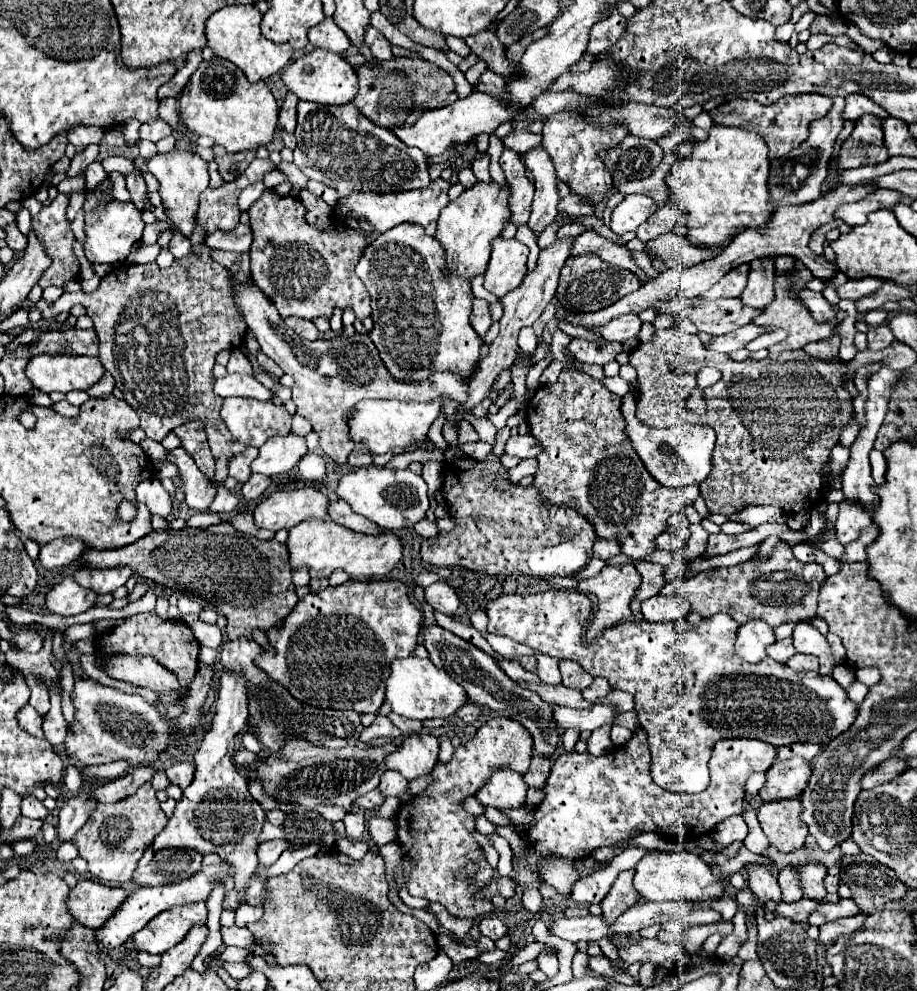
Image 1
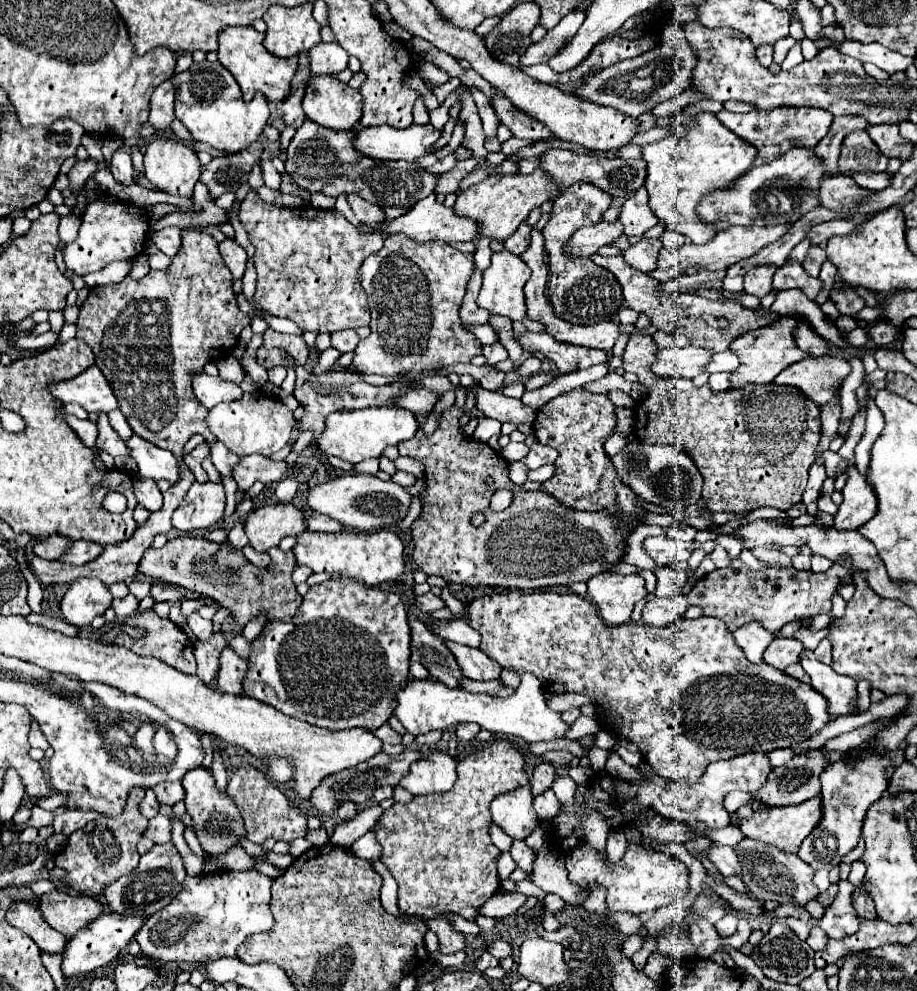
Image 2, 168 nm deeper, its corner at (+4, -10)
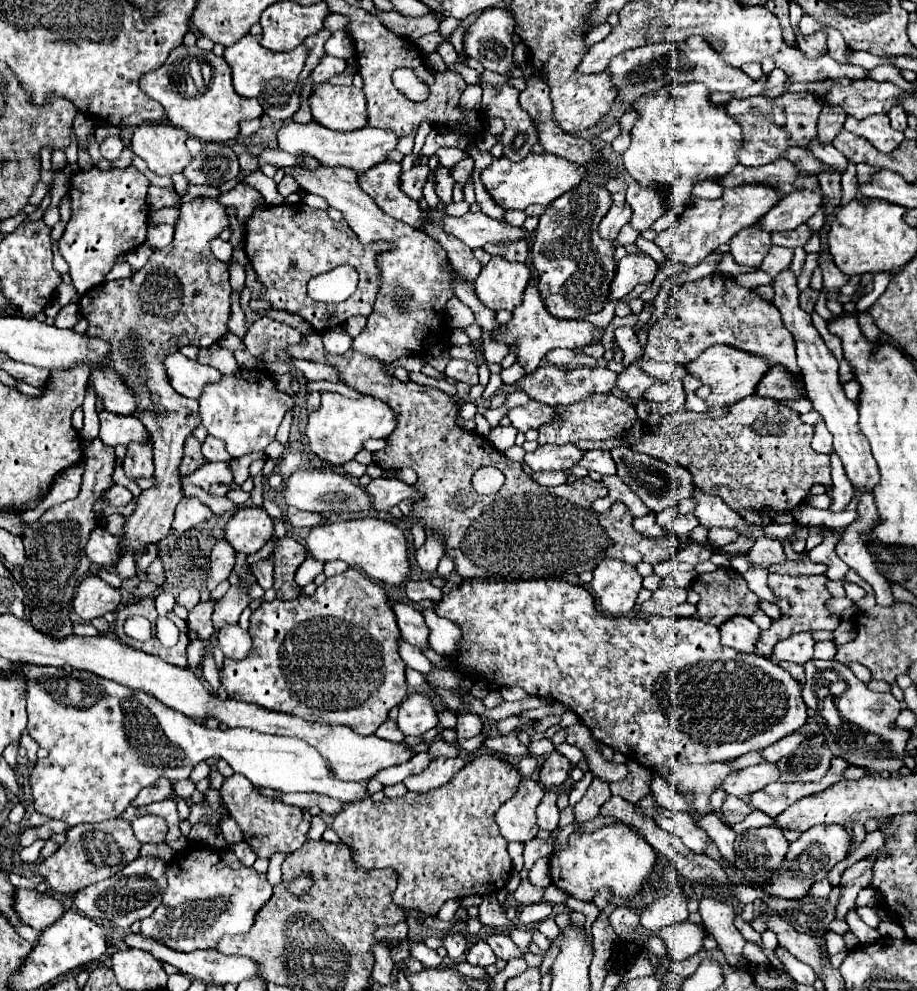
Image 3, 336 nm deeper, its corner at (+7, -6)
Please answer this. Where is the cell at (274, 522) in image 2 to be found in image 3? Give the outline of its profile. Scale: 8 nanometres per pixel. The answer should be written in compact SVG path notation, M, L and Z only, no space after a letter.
M264 507L238 509L226 523L226 539L234 551L252 555L272 539L274 519Z

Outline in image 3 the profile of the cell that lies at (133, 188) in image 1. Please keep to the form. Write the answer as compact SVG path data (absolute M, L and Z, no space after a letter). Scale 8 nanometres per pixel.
M108 137L102 145L100 145L100 153L104 159L118 159L120 153L124 149L124 143L120 137Z

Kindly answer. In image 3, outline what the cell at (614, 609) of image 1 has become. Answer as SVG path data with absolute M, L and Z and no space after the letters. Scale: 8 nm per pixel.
M604 559L596 565L596 569L592 573L594 573L594 579L592 579L590 587L600 601L600 609L610 617L626 615L634 607L638 591L642 589L642 577L636 571L636 567L630 567L618 559Z

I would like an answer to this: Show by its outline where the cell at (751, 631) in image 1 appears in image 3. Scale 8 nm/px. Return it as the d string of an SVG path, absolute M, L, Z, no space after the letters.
M734 617L734 621L726 621L726 625L720 625L722 645L732 647L740 653L756 653L756 643L760 641L760 627L750 617Z

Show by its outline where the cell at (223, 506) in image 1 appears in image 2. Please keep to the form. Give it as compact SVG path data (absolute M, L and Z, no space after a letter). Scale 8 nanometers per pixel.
M217 481L193 483L185 499L179 503L172 516L172 525L179 531L195 531L213 527L225 511L225 491Z

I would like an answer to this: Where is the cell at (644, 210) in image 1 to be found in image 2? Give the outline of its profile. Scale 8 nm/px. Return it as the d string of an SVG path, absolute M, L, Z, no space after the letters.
M645 187L637 189L623 205L621 215L619 215L623 227L625 227L625 235L627 237L641 237L645 231L649 231L651 227L655 227L659 223L659 219L655 217L655 213L649 209L647 205L647 193Z

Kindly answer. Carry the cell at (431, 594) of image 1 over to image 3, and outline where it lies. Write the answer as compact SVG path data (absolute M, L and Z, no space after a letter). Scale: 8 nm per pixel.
M408 581L406 585L404 585L404 589L406 589L406 595L408 595L408 599L412 601L412 603L420 603L422 599L430 599L430 601L434 601L434 603L438 603L440 599L442 599L442 589L438 589L438 587L434 587L430 581Z

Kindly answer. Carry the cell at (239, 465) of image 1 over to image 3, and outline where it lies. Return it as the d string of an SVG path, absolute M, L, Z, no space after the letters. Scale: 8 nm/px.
M208 435L206 441L202 443L202 453L206 461L228 461L230 459L230 453L226 451L224 443L212 435Z

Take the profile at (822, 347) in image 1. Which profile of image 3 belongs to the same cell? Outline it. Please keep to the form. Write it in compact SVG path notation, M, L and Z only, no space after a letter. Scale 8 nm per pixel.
M776 365L762 377L762 381L758 383L756 395L798 401L802 399L802 393L804 393L802 387L804 387L802 375L788 371L784 365Z

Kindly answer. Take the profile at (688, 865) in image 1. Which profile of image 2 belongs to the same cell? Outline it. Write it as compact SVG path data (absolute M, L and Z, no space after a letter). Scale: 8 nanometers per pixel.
M585 843L565 857L565 867L571 883L583 889L591 889L593 885L603 887L607 891L607 907L611 913L621 911L641 915L657 911L659 907L665 907L679 897L685 897L685 893L689 891L689 871L681 861L667 853L647 849L639 843L627 843L625 855L619 863L609 863L603 853Z

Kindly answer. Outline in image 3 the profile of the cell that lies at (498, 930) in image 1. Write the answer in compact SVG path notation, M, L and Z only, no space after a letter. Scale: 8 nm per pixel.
M490 935L486 943L492 947L494 955L498 959L512 959L512 957L522 957L522 951L516 947L516 943L510 939L510 935Z

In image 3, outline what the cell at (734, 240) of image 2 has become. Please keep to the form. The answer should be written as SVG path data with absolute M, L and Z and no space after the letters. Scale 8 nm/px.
M794 191L786 195L766 217L758 221L760 229L766 229L768 233L782 233L792 231L798 225L806 223L822 205L822 197L812 191Z

